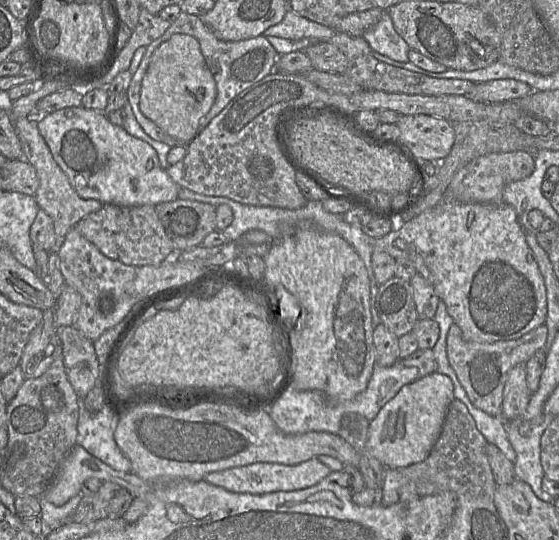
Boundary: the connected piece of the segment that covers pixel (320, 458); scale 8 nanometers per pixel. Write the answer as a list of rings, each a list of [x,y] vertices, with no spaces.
[[[318,455],[317,457],[296,465],[261,462],[229,468],[209,473],[203,478],[203,481],[233,493],[260,495],[272,492],[287,492],[306,489],[319,483],[331,472],[343,471],[343,468],[344,464],[338,459],[328,455]]]

